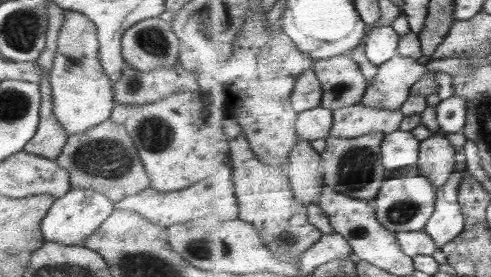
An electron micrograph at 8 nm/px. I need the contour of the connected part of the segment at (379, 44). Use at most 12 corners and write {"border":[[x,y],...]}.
{"border":[[392,25],[366,37],[366,55],[385,65],[399,55],[401,38]]}

